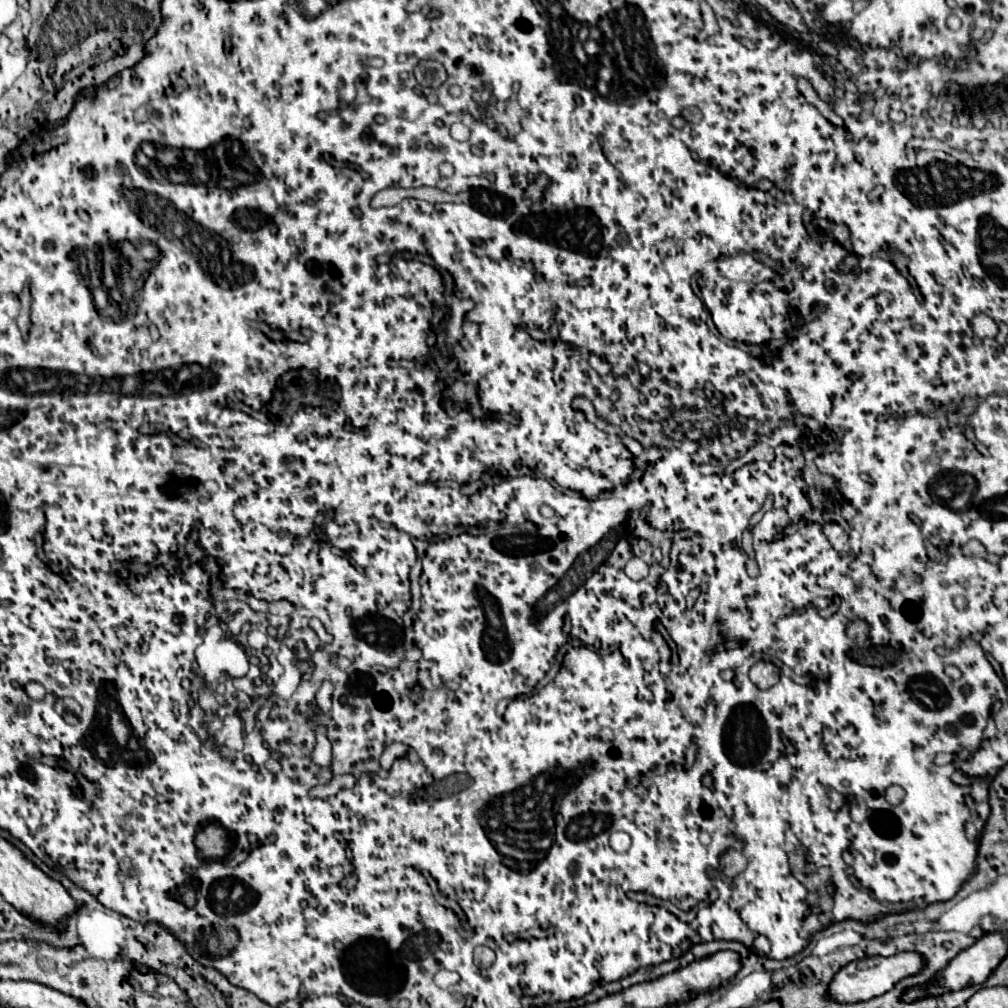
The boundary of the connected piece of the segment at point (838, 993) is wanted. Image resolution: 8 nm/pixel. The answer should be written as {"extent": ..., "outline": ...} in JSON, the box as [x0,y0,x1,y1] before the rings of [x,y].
{"extent":[832,952,926,1002],"outline":[[[898,952],[894,956],[870,956],[864,960],[854,960],[844,966],[832,980],[832,998],[840,1002],[862,1002],[886,994],[896,982],[908,976],[916,976],[926,966],[926,960],[918,952]]]}

